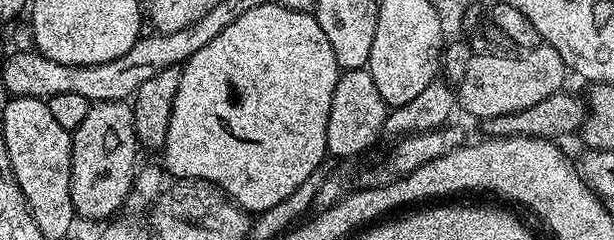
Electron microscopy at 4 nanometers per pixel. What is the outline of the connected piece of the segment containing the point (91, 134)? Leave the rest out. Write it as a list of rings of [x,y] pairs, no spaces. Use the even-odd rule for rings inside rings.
[[[128,100],[90,104],[87,119],[72,130],[71,203],[73,212],[85,221],[112,218],[113,213],[134,192],[133,179],[139,168],[139,146],[135,135],[133,107]],[[113,213],[113,214],[112,214]],[[105,217],[105,218],[104,218]]]

